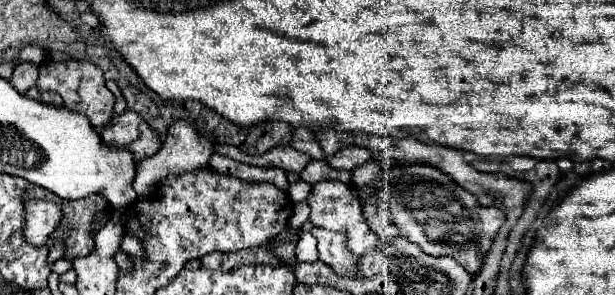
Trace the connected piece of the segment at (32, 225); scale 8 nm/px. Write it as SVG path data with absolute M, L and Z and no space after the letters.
M26 201L26 229L24 237L32 245L44 245L48 235L58 225L62 213L56 203L50 201Z

